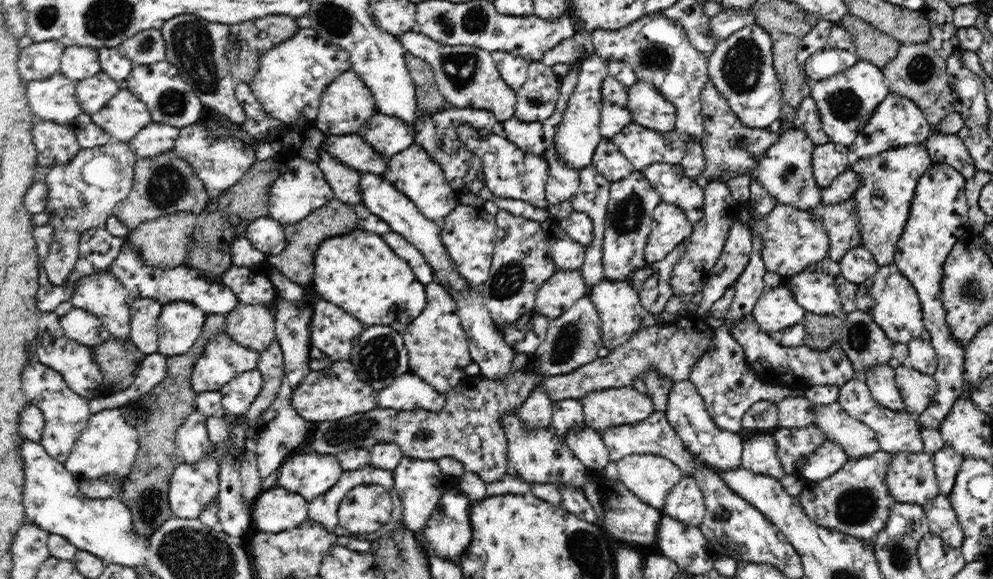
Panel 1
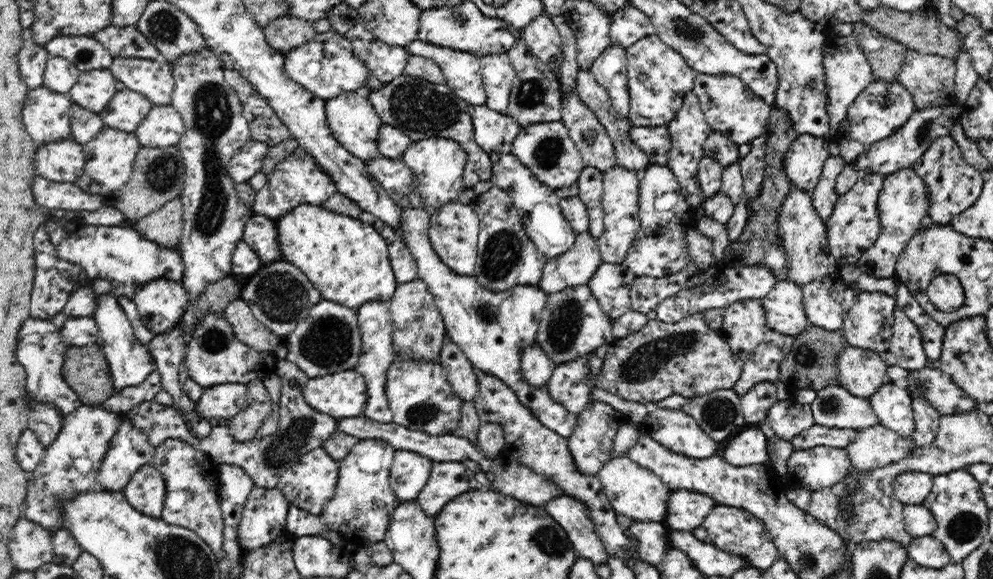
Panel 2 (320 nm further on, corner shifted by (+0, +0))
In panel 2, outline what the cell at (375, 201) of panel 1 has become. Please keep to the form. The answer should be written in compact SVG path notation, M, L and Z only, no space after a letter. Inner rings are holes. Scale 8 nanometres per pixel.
M403 209L401 214L401 222L403 223L399 226L397 234L399 240L406 243L416 261L419 279L426 283L434 297L436 306L443 317L447 336L464 351L474 370L482 371L500 379L502 383L508 385L516 393L516 399L520 401L522 406L530 410L530 413L534 415L534 419L566 439L574 432L574 428L577 427L577 415L566 410L563 404L556 402L547 391L547 385L534 386L533 384L528 384L522 376L521 369L521 354L526 346L532 345L532 342L536 340L541 312L544 310L547 293L536 285L517 285L512 289L500 290L500 292L484 289L477 282L474 275L461 276L454 273L450 267L440 261L440 257L436 255L436 251L432 249L432 245L428 241L430 220L431 213L426 209Z

